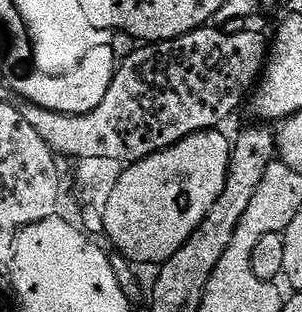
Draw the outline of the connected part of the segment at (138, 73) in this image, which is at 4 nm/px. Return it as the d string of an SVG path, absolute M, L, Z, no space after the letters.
M203 27L171 41L146 43L138 48L142 49L128 54L123 61L121 58L114 71L112 87L108 87L108 95L104 95L104 103L95 105L91 113L57 113L36 107L31 101L19 100L16 107L20 115L24 115L36 135L40 135L59 158L74 157L78 161L120 159L123 163L133 163L151 157L193 133L205 133L221 126L221 121L228 120L237 111L246 89L248 93L255 88L268 60L267 38L265 41L250 27L238 34L226 34L218 27Z

